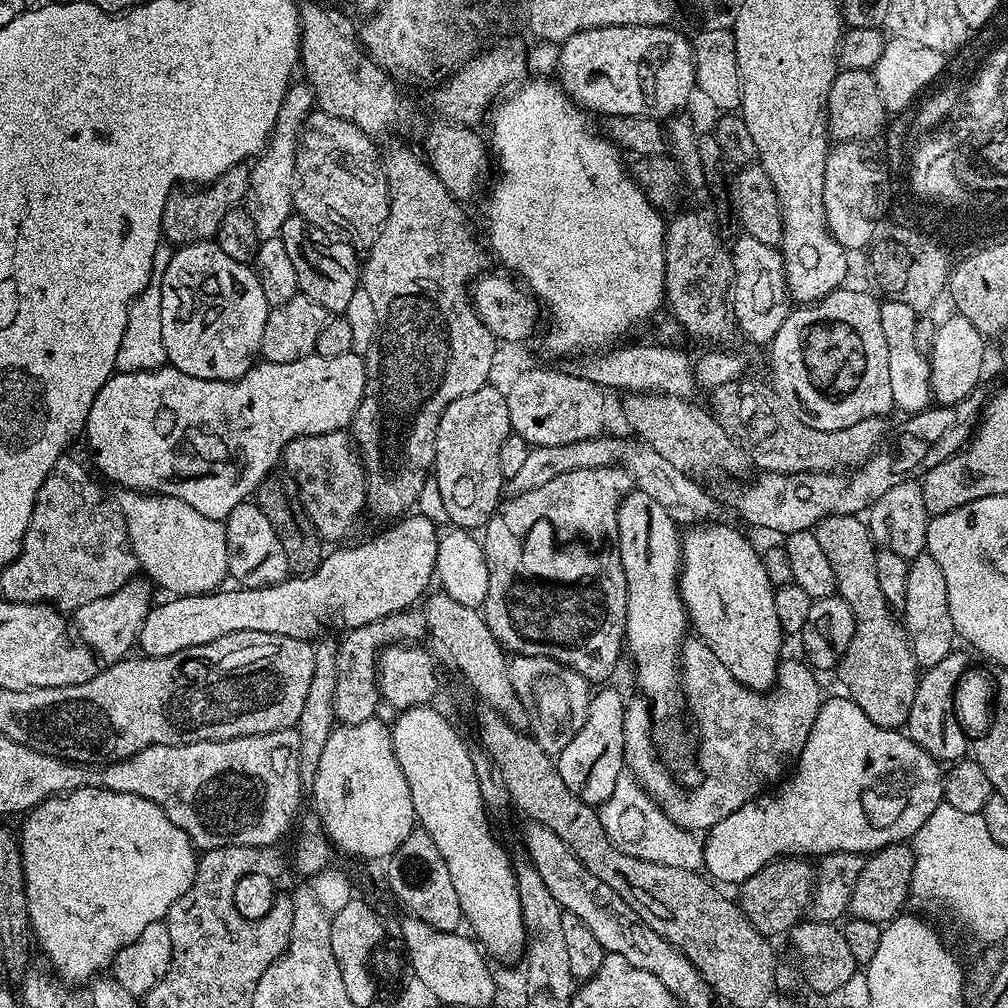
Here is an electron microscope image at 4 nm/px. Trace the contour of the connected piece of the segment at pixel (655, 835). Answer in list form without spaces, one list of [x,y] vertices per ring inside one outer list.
[[[631,772],[618,774],[614,791],[604,804],[599,805],[600,821],[614,846],[634,858],[646,862],[658,862],[666,866],[678,866],[682,870],[700,872],[704,866],[704,841],[695,832],[672,824],[670,818],[648,796]]]

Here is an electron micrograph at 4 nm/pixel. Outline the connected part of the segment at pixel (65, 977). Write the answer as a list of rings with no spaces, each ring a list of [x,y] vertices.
[[[79,788],[73,792],[65,792],[62,796],[52,796],[49,800],[43,800],[38,807],[23,817],[24,825],[18,828],[18,839],[20,842],[20,853],[22,854],[22,866],[24,867],[24,882],[26,884],[26,902],[28,903],[28,922],[34,944],[44,951],[44,956],[53,964],[55,975],[61,981],[72,986],[80,986],[85,982],[98,977],[105,970],[111,969],[112,960],[123,950],[146,926],[154,922],[164,920],[168,915],[170,906],[190,890],[190,886],[196,877],[196,866],[198,863],[198,852],[194,847],[192,839],[184,833],[181,828],[155,804],[138,794],[124,794],[105,788]]]

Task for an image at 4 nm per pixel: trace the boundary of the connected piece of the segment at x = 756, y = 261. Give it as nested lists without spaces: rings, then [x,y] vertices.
[[[737,236],[737,240],[730,244],[734,262],[730,312],[735,327],[740,327],[740,332],[746,339],[768,346],[771,345],[774,334],[782,330],[782,322],[786,322],[790,311],[789,305],[784,305],[790,300],[784,277],[784,257],[780,255],[779,247],[758,242],[758,238],[753,236]]]

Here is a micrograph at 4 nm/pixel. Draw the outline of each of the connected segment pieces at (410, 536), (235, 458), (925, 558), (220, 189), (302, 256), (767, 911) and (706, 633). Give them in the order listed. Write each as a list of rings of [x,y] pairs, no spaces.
[[[410,515],[397,519],[397,524],[369,544],[357,548],[340,546],[337,552],[329,551],[318,570],[305,577],[293,575],[281,584],[266,588],[236,586],[233,592],[217,590],[157,603],[144,620],[138,648],[144,651],[141,653],[145,657],[169,656],[235,632],[282,634],[286,638],[308,640],[323,630],[327,620],[341,624],[341,629],[351,630],[411,609],[415,605],[412,603],[429,591],[428,583],[437,575],[441,533],[436,532],[438,524],[430,518]]]
[[[354,351],[338,354],[338,358],[326,358],[313,354],[301,360],[281,364],[256,362],[253,363],[249,372],[242,374],[240,380],[194,378],[190,374],[182,374],[177,368],[171,366],[158,368],[151,372],[116,372],[104,383],[102,390],[98,390],[98,394],[94,398],[94,406],[90,406],[86,425],[88,448],[92,451],[93,462],[96,463],[95,471],[97,473],[100,471],[106,479],[121,484],[119,486],[121,489],[178,498],[182,502],[186,502],[186,506],[194,506],[194,510],[198,510],[198,514],[206,514],[206,518],[224,522],[234,510],[234,506],[245,503],[259,488],[260,483],[281,463],[284,447],[291,440],[297,440],[299,436],[317,436],[347,429],[358,410],[360,400],[364,397],[364,387],[367,381],[365,357],[359,356]]]
[[[926,550],[914,557],[906,574],[906,602],[902,611],[902,623],[908,633],[908,641],[917,665],[921,669],[938,666],[946,654],[954,650],[952,640],[957,639],[954,622],[950,618],[950,598],[946,598],[946,577],[938,562]]]
[[[244,166],[231,168],[210,186],[199,190],[173,190],[168,195],[164,211],[163,239],[173,246],[193,244],[195,240],[212,240],[222,218],[247,201],[248,173],[249,169]]]
[[[299,214],[282,222],[279,237],[286,246],[286,254],[290,254],[290,262],[294,262],[300,292],[318,302],[318,306],[325,308],[328,313],[342,314],[346,306],[350,306],[354,290],[362,284],[362,260],[356,257],[357,249],[347,240],[306,222],[306,218]]]
[[[786,856],[767,864],[758,874],[746,878],[738,886],[738,903],[742,914],[750,923],[769,938],[787,933],[788,929],[799,924],[809,911],[814,891],[814,868],[807,859],[799,856]]]
[[[705,522],[689,527],[682,536],[682,559],[680,562],[680,596],[688,613],[695,635],[714,650],[718,662],[734,674],[734,678],[753,692],[767,692],[776,682],[776,669],[782,659],[786,633],[778,622],[774,610],[774,589],[770,578],[766,578],[766,566],[761,553],[739,532],[728,524]]]

